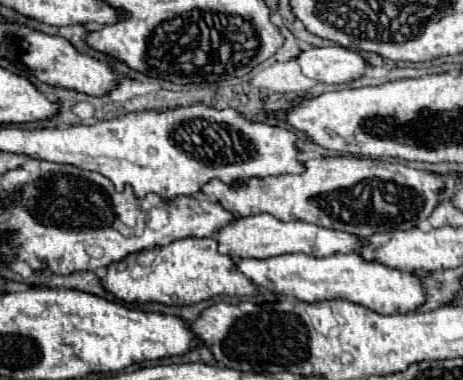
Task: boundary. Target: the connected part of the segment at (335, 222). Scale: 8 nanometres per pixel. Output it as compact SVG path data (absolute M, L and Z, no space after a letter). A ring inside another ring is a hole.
M336 156L304 162L302 174L240 178L232 184L214 178L202 184L200 192L240 216L268 212L282 222L296 218L364 238L372 232L416 228L416 224L426 220L436 208L440 188L444 188L444 180L432 172L414 170L398 162Z

